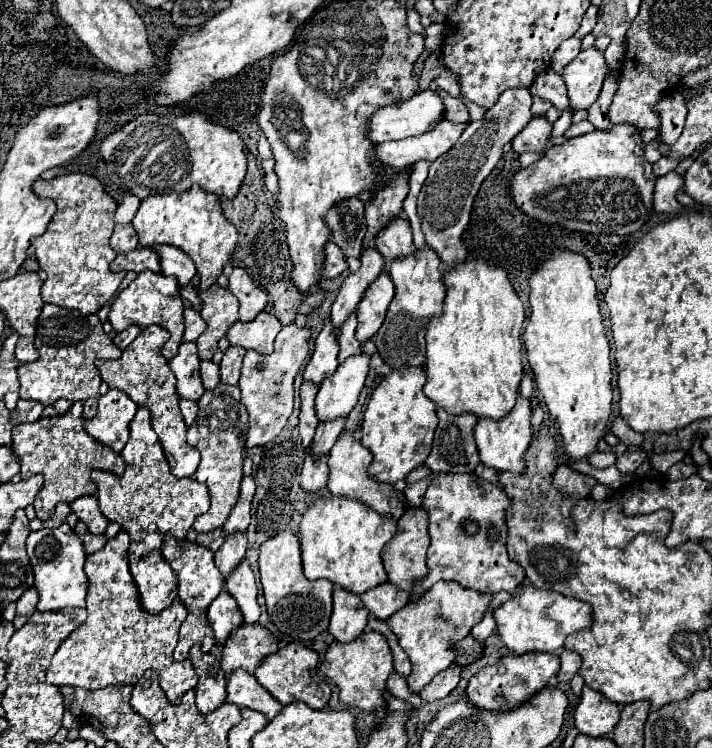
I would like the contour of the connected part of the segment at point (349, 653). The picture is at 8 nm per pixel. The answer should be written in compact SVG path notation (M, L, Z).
M364 631L362 637L356 637L346 645L342 645L340 641L332 641L320 665L322 675L326 675L330 681L338 685L340 701L360 707L362 711L374 711L378 707L384 707L382 691L392 669L392 651L388 647L388 641L384 635L376 631Z

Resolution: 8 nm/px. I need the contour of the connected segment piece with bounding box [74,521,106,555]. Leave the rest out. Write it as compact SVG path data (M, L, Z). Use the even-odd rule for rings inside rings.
M78 521L78 525L76 525L74 533L78 533L78 537L82 539L84 549L86 549L86 555L90 555L90 553L98 551L98 549L106 543L106 537L104 537L104 535L92 535L92 533L86 529L86 525L84 525L82 521Z

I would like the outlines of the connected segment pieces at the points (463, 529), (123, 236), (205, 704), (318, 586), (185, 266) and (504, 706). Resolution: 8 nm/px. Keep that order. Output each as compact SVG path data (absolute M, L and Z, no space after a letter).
M438 473L424 499L422 509L428 513L428 575L412 585L410 601L416 601L436 581L456 581L466 589L496 595L498 591L514 591L524 581L524 569L512 563L506 553L506 523L504 513L510 507L506 493L488 481L478 479L474 473L450 475Z
M130 223L116 225L116 229L110 237L110 247L116 253L126 253L126 251L132 251L138 247L138 237L136 237L136 231L132 229Z
M192 653L190 661L194 663L198 675L196 709L202 713L210 713L226 699L226 675L222 673L220 661L210 653Z
M292 531L278 533L260 545L260 581L272 623L294 641L310 641L328 629L332 615L332 583L308 581L302 573L300 543Z
M154 245L152 249L160 257L160 267L162 267L160 273L176 277L180 285L190 283L190 279L196 275L194 261L186 253L182 253L180 249L170 247L170 245Z
M524 653L524 655L508 655L498 663L480 669L468 683L466 697L470 703L488 709L488 711L510 711L518 707L522 701L532 697L536 691L546 687L548 679L556 675L560 669L560 659L554 653Z

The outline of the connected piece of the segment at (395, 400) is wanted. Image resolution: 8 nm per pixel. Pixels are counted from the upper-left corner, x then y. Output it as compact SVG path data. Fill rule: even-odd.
M404 367L392 371L388 377L380 381L374 389L362 419L362 445L374 455L374 461L368 473L382 483L394 485L396 481L404 479L412 469L420 467L426 457L430 455L434 429L438 425L436 405L430 401L422 387L426 381L424 367Z

